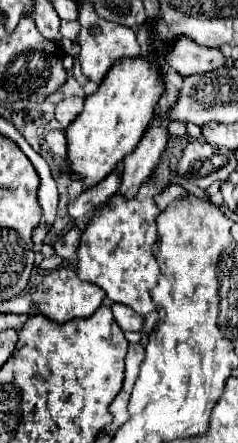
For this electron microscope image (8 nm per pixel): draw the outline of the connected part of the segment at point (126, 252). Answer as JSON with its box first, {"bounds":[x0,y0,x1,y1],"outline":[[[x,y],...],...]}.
{"bounds":[78,148,184,318],"outline":[[[170,148],[164,152],[160,162],[158,184],[142,184],[138,196],[132,200],[126,200],[120,194],[112,196],[110,202],[90,218],[86,230],[82,232],[78,248],[78,276],[86,282],[98,284],[112,302],[122,302],[130,306],[142,318],[156,310],[150,298],[150,290],[156,286],[158,278],[158,262],[152,254],[152,246],[156,242],[156,216],[160,210],[156,208],[152,198],[154,194],[162,192],[168,182],[184,182],[184,178],[180,176],[170,176],[168,154]]]}

